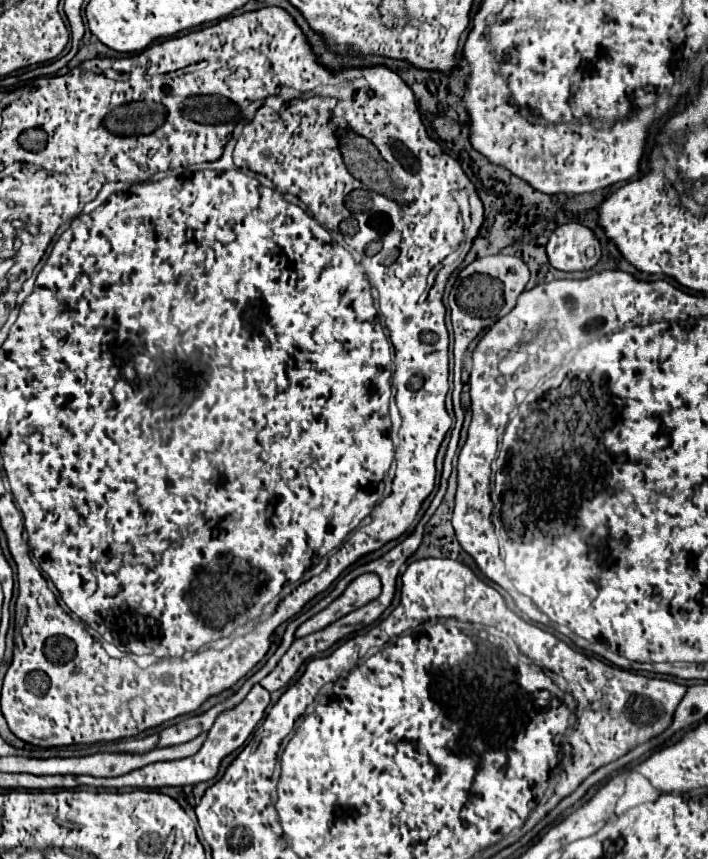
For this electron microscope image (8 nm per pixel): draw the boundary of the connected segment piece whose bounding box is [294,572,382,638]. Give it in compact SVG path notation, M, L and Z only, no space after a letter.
M372 572L360 574L358 578L354 578L354 580L346 586L346 590L344 590L328 608L324 608L322 612L314 614L312 618L308 618L308 620L296 630L294 636L296 636L296 638L302 638L302 636L306 636L306 634L312 634L312 632L322 630L324 626L332 624L334 620L338 620L338 618L346 616L348 612L352 612L352 610L368 604L370 600L378 598L378 596L380 596L380 590L382 590L382 586L380 586L380 580L378 580L376 574L372 574Z

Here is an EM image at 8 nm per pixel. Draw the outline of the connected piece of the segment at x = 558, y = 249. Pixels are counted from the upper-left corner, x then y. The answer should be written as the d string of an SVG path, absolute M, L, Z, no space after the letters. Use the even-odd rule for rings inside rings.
M580 222L558 226L552 232L546 250L550 264L564 272L588 270L600 260L600 242L596 234ZM592 246L594 246L594 256L588 256L588 248Z

